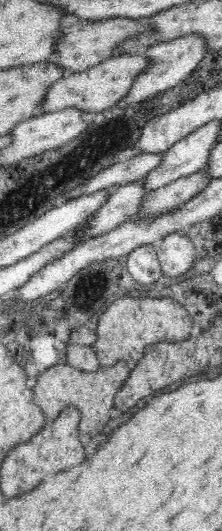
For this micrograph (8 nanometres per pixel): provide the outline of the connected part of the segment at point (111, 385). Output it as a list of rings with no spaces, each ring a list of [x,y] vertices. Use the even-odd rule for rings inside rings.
[[[118,360],[113,366],[101,366],[95,373],[87,373],[68,364],[56,364],[44,370],[33,387],[33,396],[47,421],[52,421],[66,406],[74,405],[80,411],[79,429],[90,433],[102,429],[110,421],[110,410],[116,392],[128,379],[130,368],[125,360]]]

